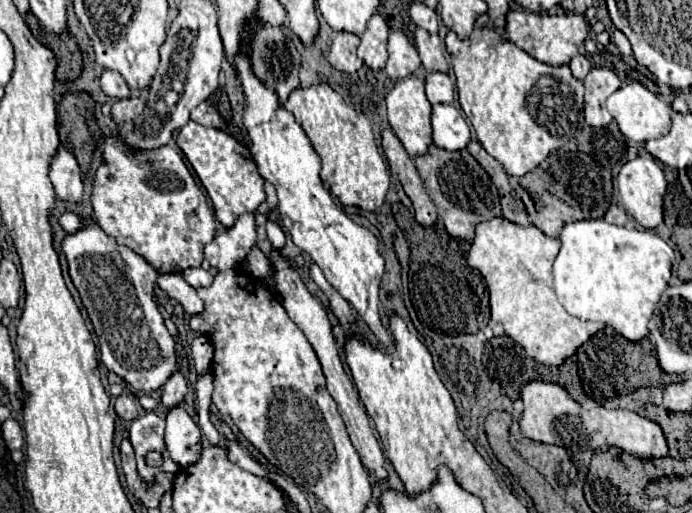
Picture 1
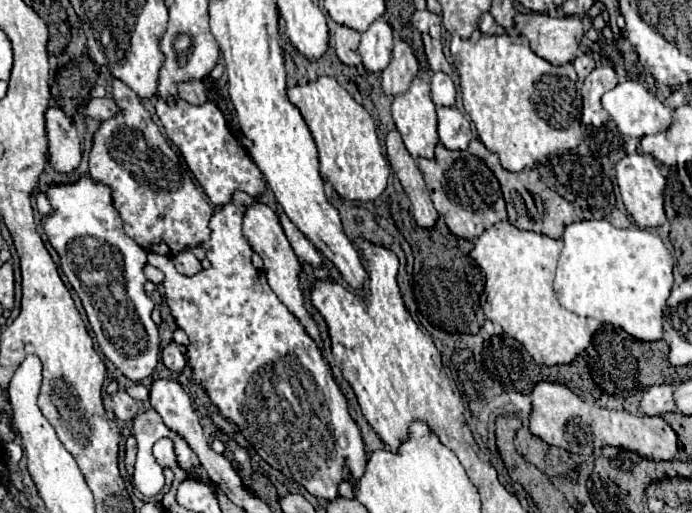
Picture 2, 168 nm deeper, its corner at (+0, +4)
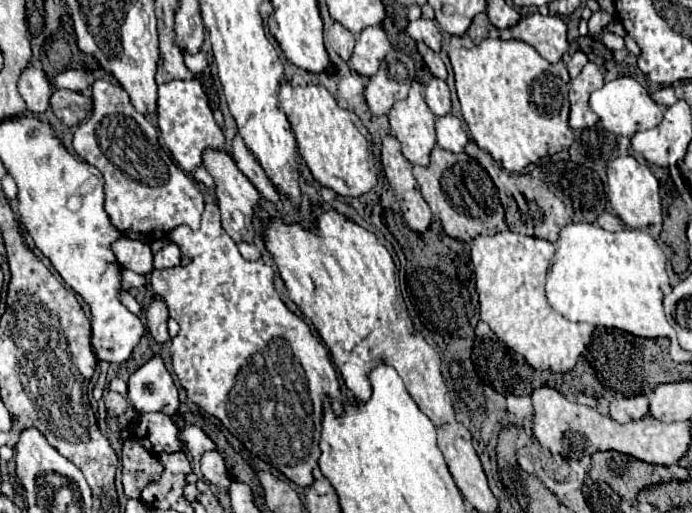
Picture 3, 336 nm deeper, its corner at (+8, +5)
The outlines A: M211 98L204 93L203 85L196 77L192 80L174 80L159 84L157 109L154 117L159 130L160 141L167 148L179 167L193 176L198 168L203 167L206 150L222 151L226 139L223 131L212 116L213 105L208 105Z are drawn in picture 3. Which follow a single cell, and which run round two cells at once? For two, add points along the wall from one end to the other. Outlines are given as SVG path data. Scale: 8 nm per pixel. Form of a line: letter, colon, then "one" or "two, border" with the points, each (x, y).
A: one

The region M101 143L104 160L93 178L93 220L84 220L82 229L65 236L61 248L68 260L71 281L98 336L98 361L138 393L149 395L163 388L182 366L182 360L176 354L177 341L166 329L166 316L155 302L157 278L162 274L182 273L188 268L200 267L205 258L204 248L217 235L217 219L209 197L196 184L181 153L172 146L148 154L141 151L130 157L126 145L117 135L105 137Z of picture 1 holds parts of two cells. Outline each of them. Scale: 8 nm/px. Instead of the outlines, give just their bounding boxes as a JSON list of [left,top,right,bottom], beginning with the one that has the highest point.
[[91,135,217,275],[61,220,182,394]]

